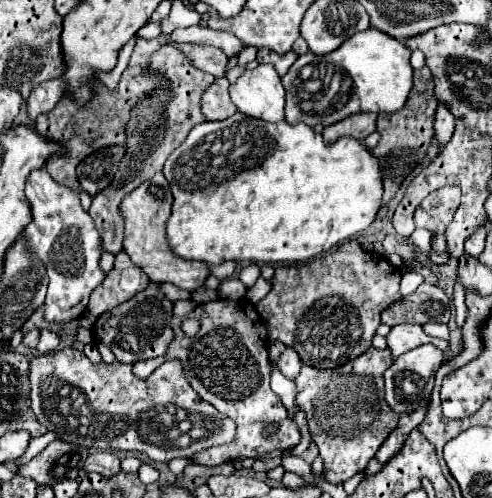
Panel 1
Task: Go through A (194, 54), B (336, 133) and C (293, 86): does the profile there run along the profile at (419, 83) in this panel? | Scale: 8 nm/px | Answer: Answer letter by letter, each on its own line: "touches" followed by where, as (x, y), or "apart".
A: apart
B: touches (375, 123)
C: touches (404, 103)

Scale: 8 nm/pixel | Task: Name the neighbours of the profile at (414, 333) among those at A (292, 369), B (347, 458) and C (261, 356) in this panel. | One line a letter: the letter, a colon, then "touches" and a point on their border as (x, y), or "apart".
A: apart
B: touches (389, 353)
C: apart

